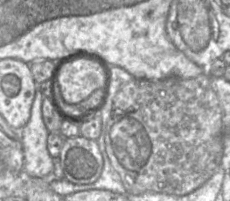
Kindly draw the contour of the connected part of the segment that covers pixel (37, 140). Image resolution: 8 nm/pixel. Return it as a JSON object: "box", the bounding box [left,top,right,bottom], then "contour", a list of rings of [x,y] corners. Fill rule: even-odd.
{"box":[22,84,54,179],"contour":[[[37,84],[37,91],[36,91],[34,101],[32,104],[30,119],[28,123],[22,129],[22,147],[23,147],[22,149],[24,152],[23,175],[25,177],[30,177],[30,178],[49,179],[52,176],[54,163],[53,163],[53,158],[47,149],[47,137],[49,135],[49,131],[47,130],[43,121],[43,117],[42,117],[42,102],[43,102],[44,96],[41,92],[38,91],[39,85],[40,84]]]}

